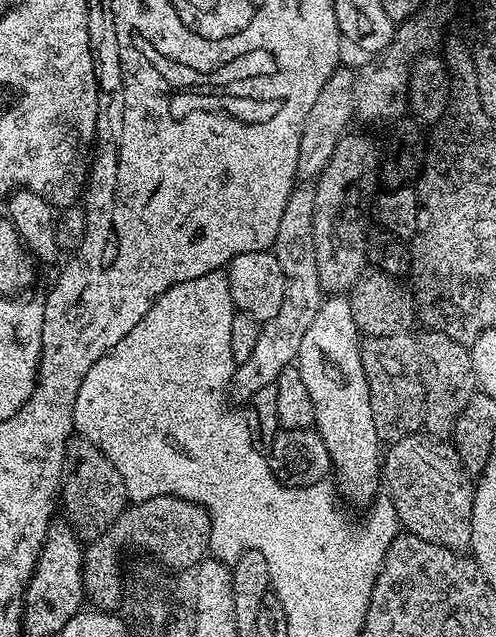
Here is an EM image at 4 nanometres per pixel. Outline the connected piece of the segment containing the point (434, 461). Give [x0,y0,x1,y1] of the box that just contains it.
[382,432,473,552]

